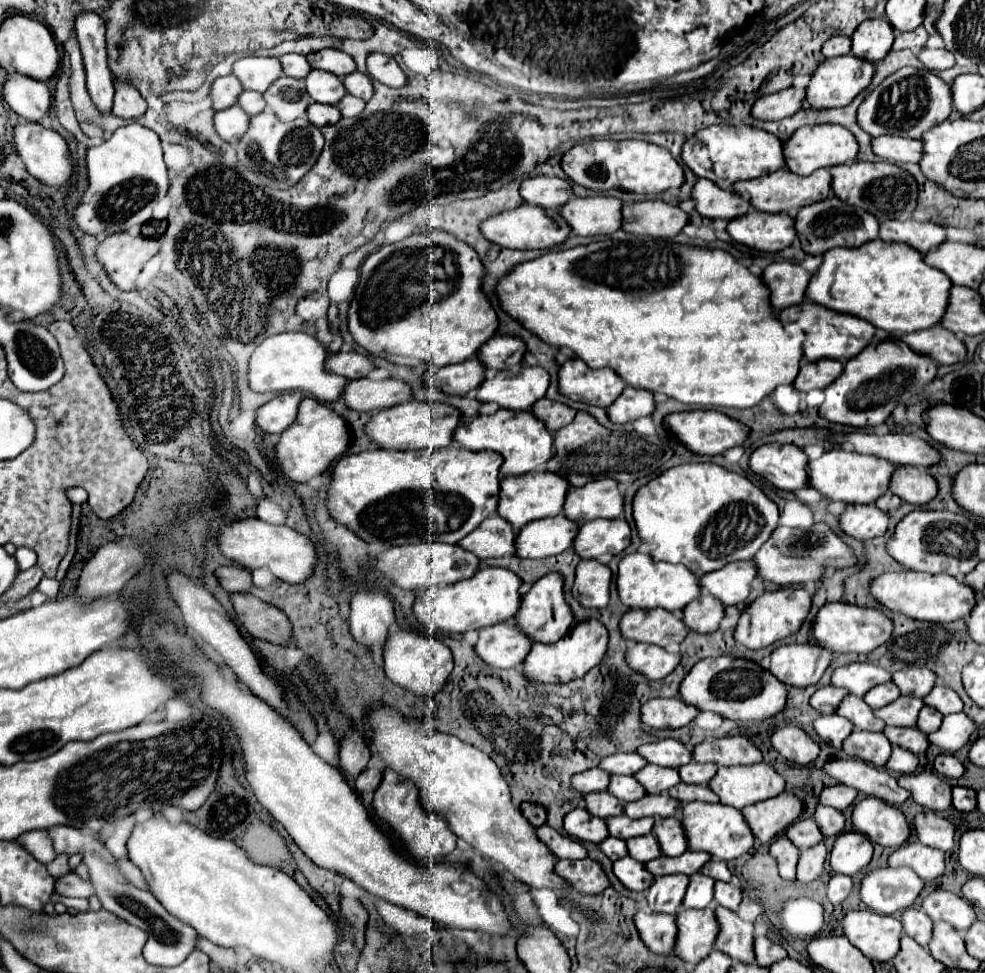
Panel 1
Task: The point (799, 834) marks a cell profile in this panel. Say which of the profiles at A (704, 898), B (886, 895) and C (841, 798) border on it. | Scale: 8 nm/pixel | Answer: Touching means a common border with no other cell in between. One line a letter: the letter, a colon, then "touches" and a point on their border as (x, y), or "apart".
A: apart
B: apart
C: apart

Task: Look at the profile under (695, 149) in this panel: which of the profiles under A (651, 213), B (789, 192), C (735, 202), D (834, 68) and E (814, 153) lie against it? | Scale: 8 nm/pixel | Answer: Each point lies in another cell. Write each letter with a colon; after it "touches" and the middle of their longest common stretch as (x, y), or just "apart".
A: apart
B: touches (757, 177)
C: touches (714, 183)
D: apart
E: touches (783, 154)

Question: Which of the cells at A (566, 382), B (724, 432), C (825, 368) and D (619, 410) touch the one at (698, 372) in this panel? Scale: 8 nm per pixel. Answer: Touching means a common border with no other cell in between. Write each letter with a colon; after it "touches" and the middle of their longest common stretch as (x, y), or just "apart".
A: touches (599, 368)
B: touches (708, 407)
C: touches (797, 372)
D: touches (640, 387)

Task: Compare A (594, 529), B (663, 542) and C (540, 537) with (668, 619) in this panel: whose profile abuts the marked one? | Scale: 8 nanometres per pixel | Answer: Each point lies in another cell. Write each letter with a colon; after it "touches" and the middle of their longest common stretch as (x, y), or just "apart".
A: apart
B: apart
C: apart

